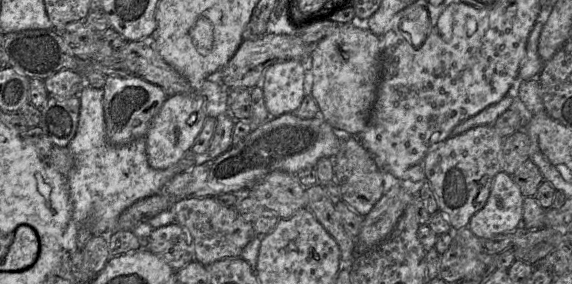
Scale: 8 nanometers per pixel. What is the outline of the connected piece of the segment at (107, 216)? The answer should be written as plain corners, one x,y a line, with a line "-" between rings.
85,85
78,94
80,111
77,131
69,147
74,164
68,173
72,219
77,227
85,225
94,236
107,237
114,233
120,214
133,203
161,193
165,184
181,173
177,164
164,170
150,167
146,141
138,138
123,146
113,146
106,140
103,110
103,89

